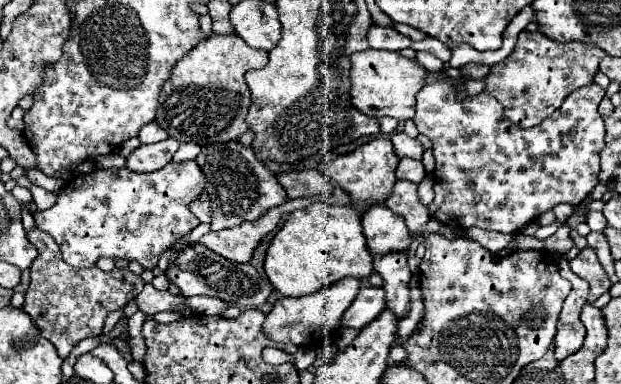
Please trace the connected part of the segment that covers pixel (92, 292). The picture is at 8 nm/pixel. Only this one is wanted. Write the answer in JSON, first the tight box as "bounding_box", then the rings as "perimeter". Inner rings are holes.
{"bounding_box":[23,227,143,359],"perimeter":[[[35,227],[27,231],[27,237],[37,247],[39,255],[29,267],[31,283],[25,291],[23,311],[31,317],[41,335],[55,345],[59,357],[65,359],[81,339],[101,335],[105,317],[117,309],[123,309],[129,299],[137,297],[143,289],[143,279],[141,275],[131,273],[127,267],[115,267],[113,271],[101,271],[97,267],[73,269],[59,255],[59,245],[55,239],[51,239],[51,235]]]}

